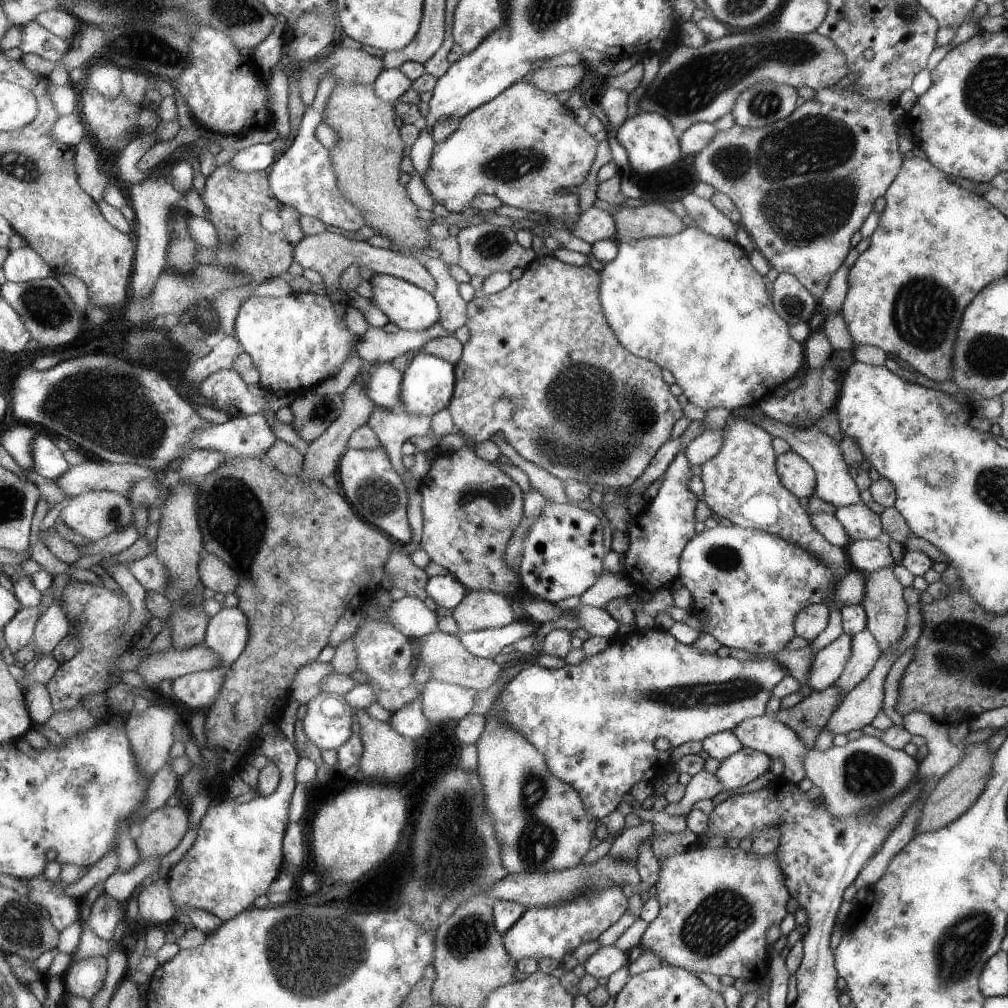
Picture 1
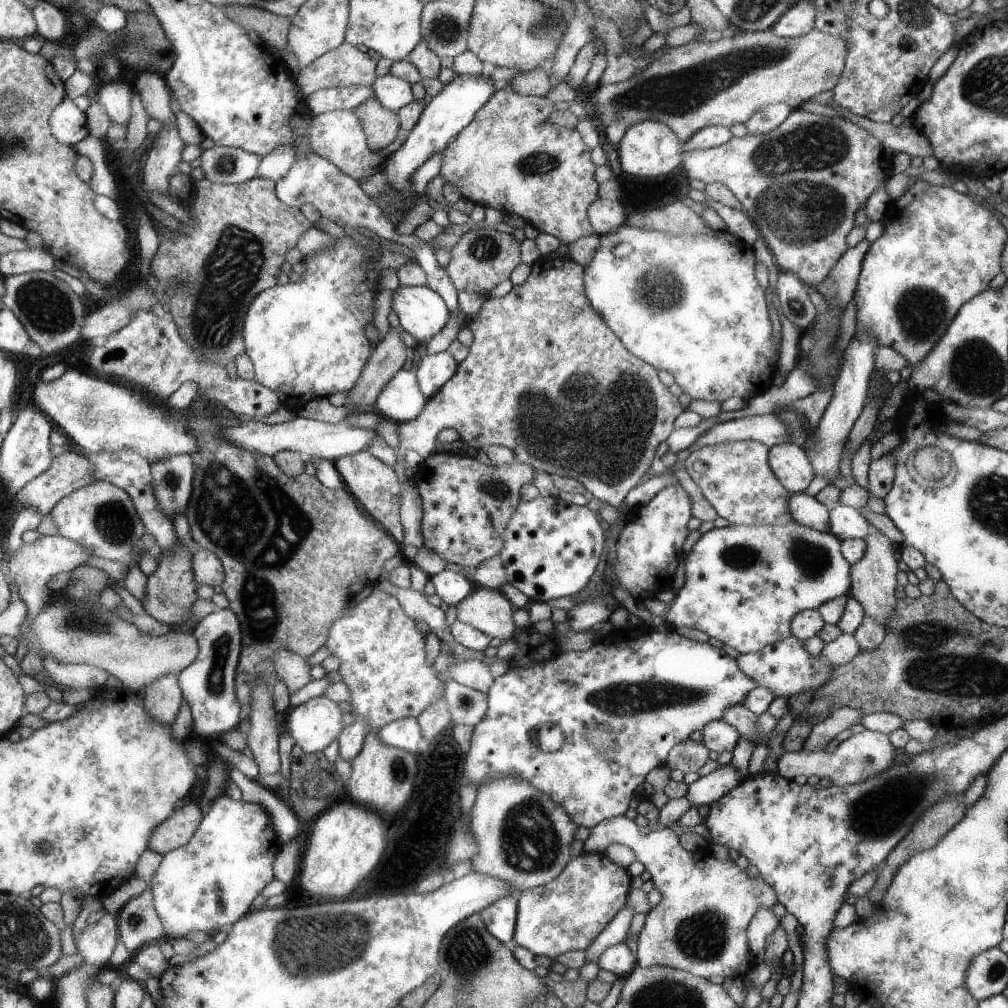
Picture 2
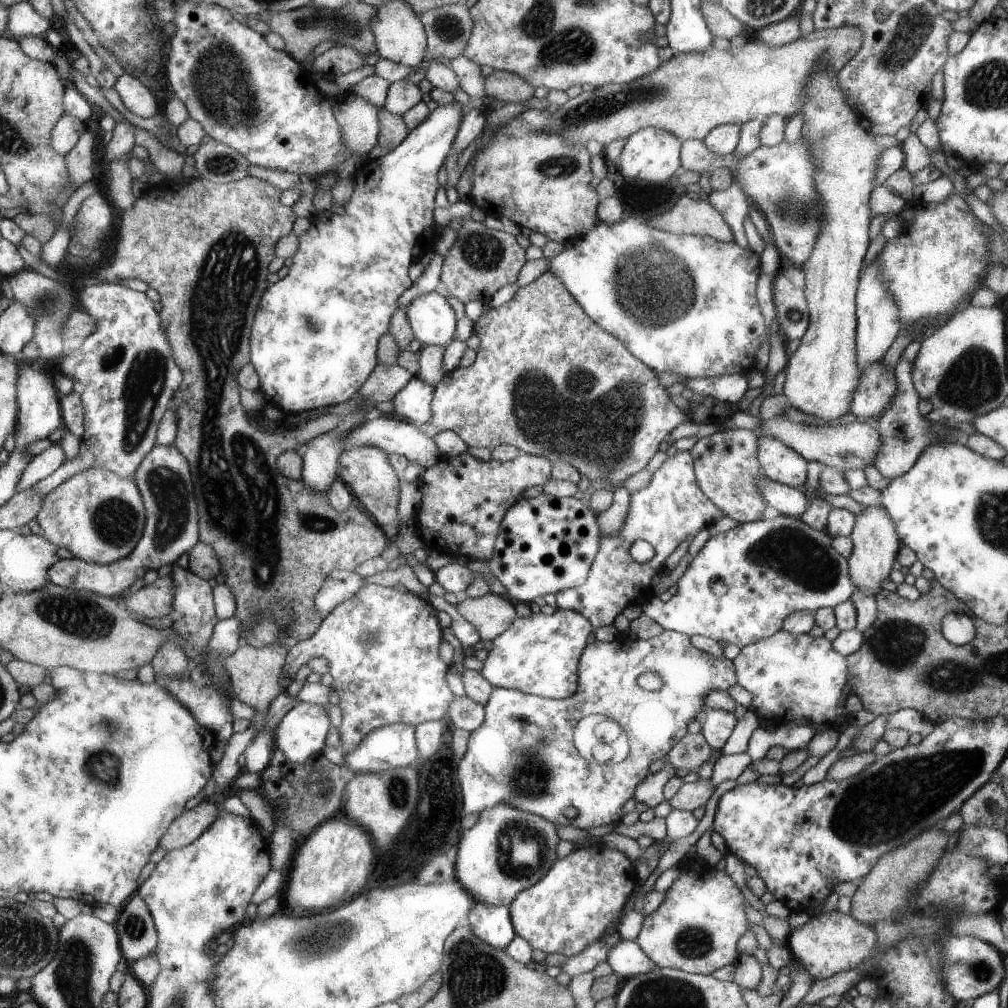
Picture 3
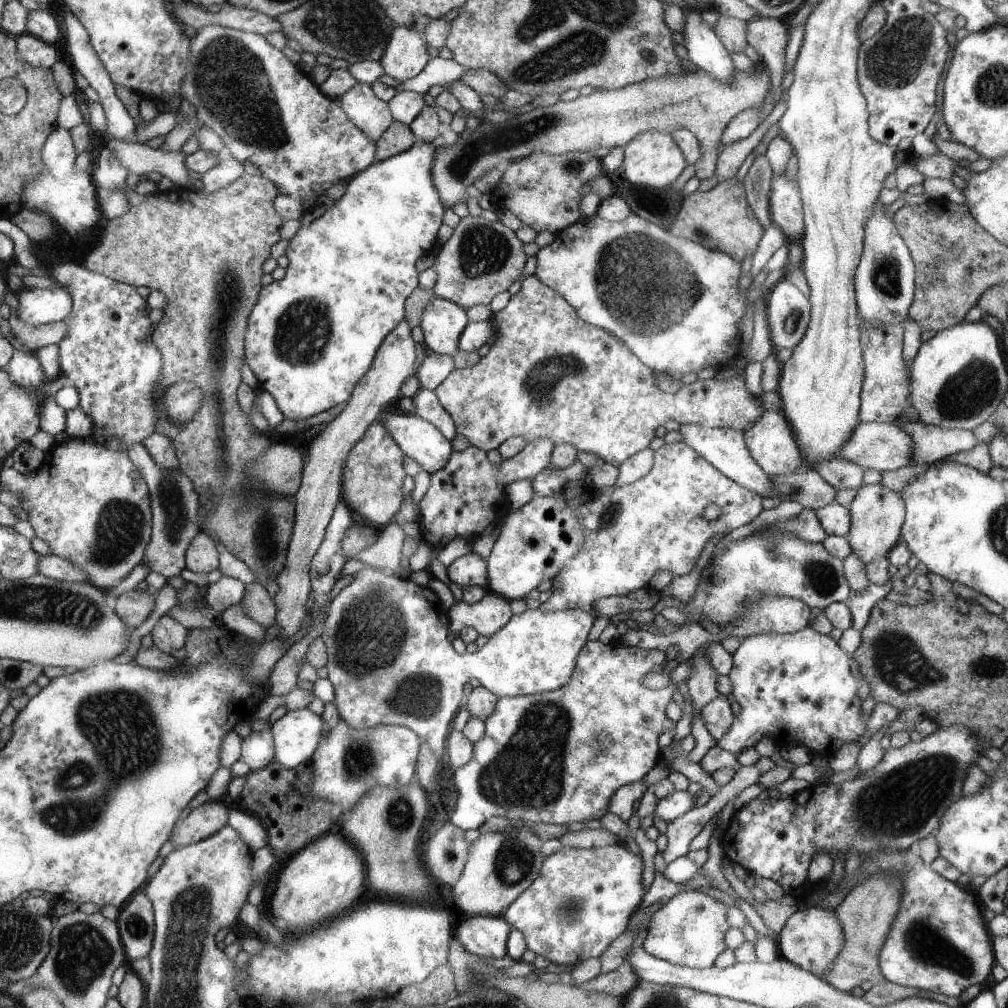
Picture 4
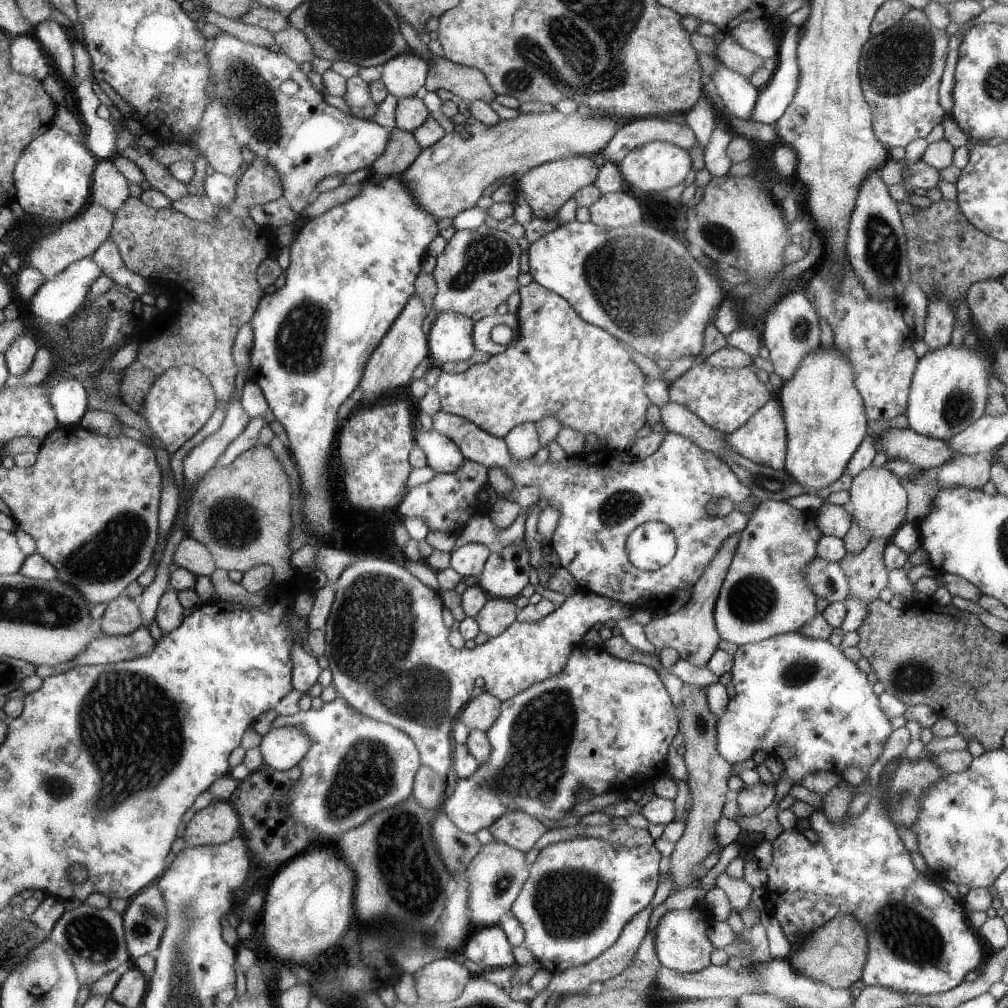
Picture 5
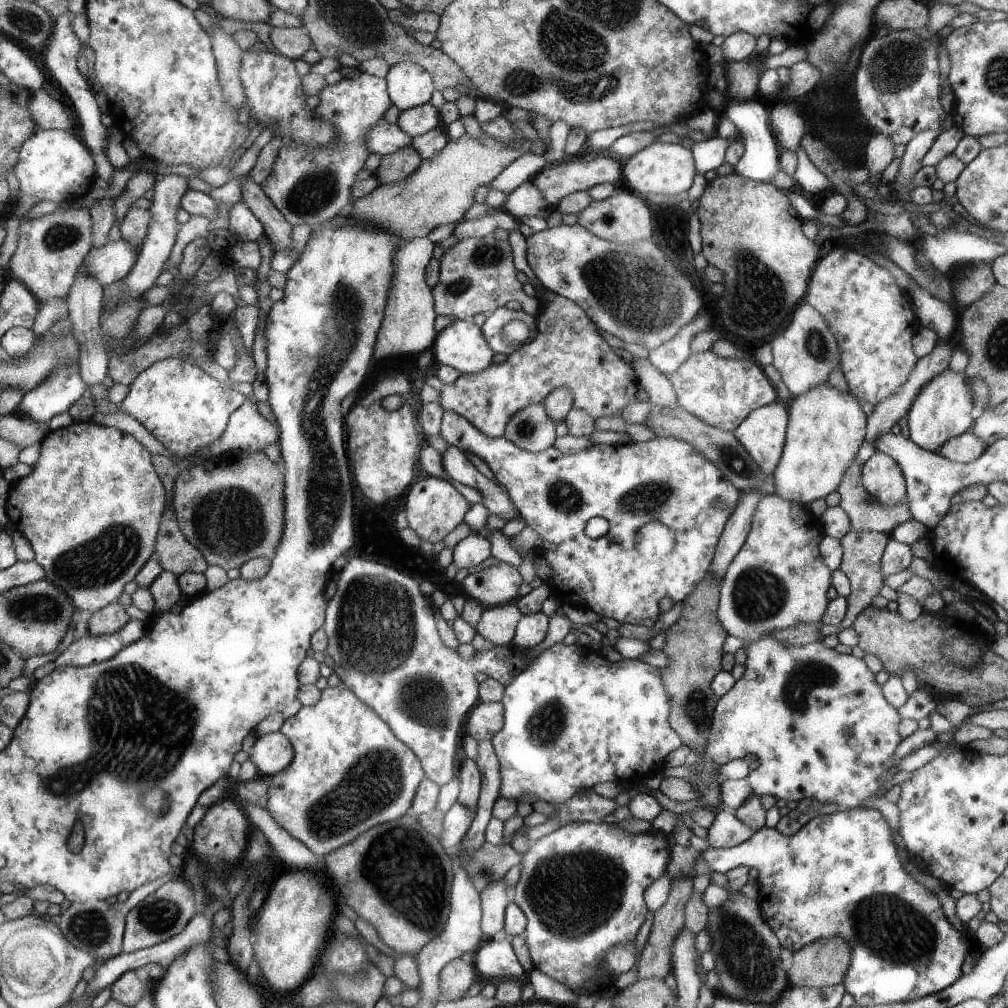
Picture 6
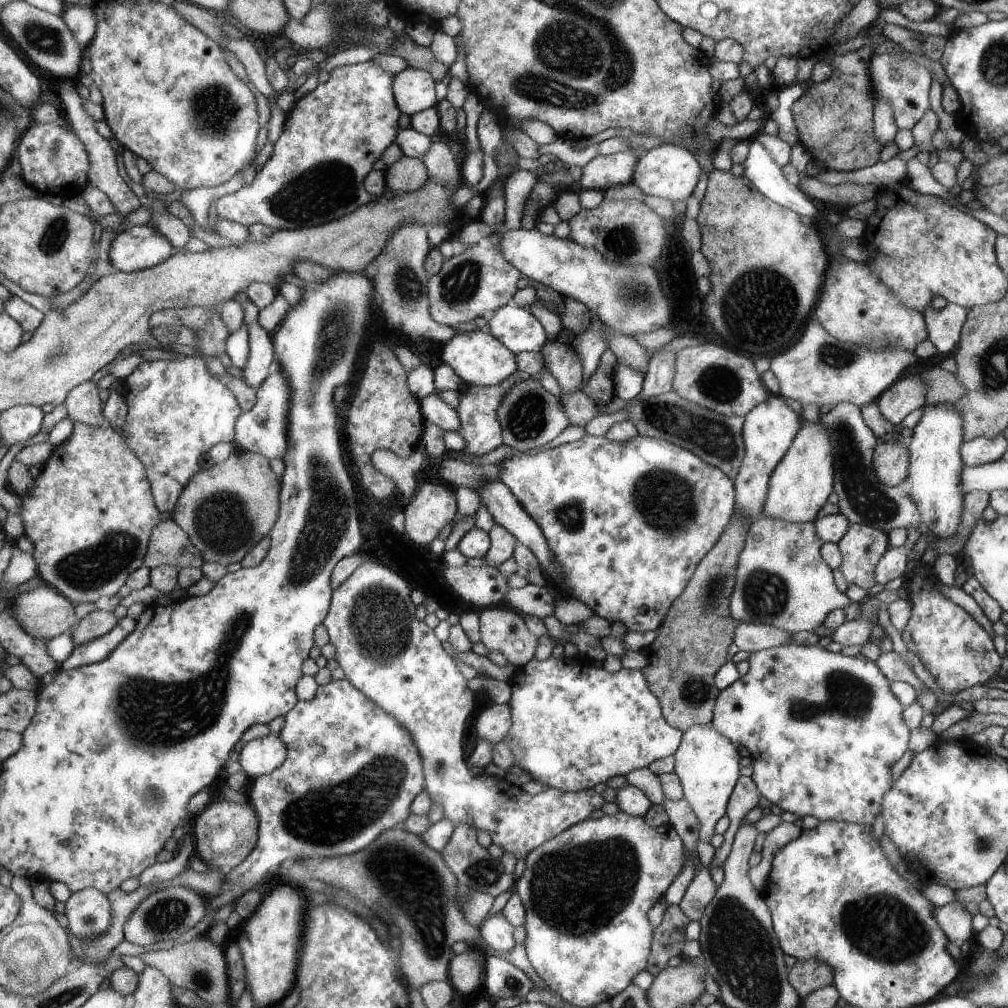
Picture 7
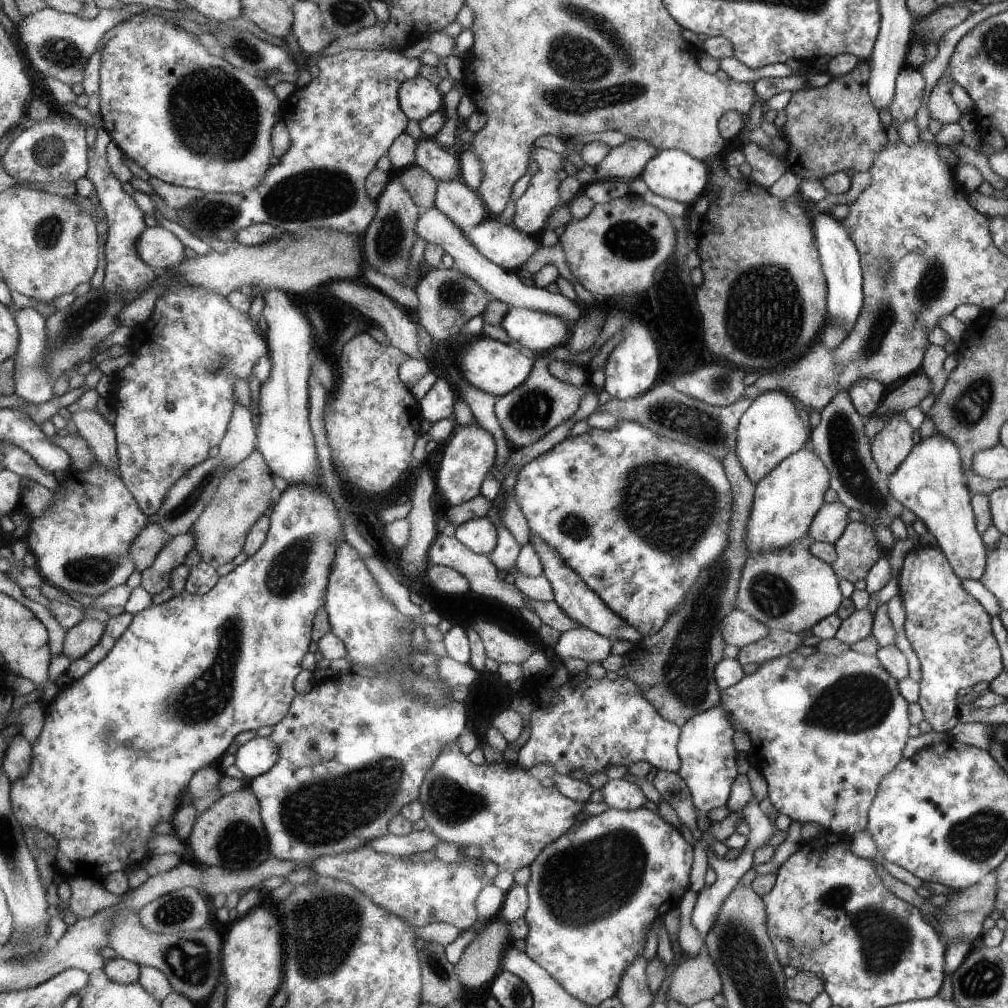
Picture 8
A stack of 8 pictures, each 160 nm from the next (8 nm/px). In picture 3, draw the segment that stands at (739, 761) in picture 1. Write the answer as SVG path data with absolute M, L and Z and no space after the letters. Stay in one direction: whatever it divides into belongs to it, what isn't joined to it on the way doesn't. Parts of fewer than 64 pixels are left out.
M695 780L688 784L683 784L669 800L671 810L692 812L695 808L703 806L713 794L714 789L710 780Z

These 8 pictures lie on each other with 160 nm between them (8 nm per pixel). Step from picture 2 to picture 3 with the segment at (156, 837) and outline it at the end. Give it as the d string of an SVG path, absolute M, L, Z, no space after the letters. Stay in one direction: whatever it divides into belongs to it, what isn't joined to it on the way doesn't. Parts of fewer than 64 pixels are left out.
M207 799L201 801L173 822L168 834L161 840L161 846L169 851L190 846L213 826L213 822L217 822L219 814L221 811L217 804Z

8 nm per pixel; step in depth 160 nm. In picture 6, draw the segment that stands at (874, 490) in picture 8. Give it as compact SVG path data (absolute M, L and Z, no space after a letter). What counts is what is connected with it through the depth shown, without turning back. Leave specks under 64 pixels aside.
M855 457L836 488L840 494L838 505L847 514L851 529L889 534L899 523L913 519L908 504L900 503L894 507L885 508L865 492L860 481L861 469L854 460Z

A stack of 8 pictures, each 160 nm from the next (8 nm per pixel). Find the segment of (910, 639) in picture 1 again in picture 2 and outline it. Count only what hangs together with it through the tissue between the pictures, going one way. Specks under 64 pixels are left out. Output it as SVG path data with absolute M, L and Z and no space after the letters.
M850 707L834 708L825 719L812 726L809 738L802 749L807 751L822 750L841 731L858 724L865 713Z

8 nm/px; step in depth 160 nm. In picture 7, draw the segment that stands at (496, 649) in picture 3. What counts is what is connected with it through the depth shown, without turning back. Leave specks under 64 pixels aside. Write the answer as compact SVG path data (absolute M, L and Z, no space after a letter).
M373 560L357 567L334 591L332 606L323 623L329 631L331 643L337 649L335 660L345 672L345 678L384 711L397 718L401 726L411 733L424 761L427 792L432 794L434 802L441 804L442 816L453 821L455 826L459 821L468 820L467 823L471 823L476 830L487 831L491 842L501 846L503 853L511 853L517 859L524 858L532 848L543 844L576 822L583 821L593 810L601 808L603 798L593 789L563 792L549 787L544 787L538 794L530 796L504 778L473 776L465 768L461 750L461 728L465 724L467 714L473 710L473 692L465 686L465 680L452 656L441 648L435 630L423 619L417 620L417 605L411 600L411 590L414 588L399 574Z

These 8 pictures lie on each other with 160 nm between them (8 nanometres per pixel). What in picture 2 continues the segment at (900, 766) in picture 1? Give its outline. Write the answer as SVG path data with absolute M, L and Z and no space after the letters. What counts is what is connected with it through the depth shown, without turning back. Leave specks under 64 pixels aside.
M865 729L859 734L853 734L847 740L843 740L833 752L826 752L825 749L785 751L776 761L776 774L789 781L792 781L796 775L803 775L805 777L815 776L819 780L828 779L830 785L836 785L837 787L855 785L875 777L893 766L899 760L895 749L887 735Z

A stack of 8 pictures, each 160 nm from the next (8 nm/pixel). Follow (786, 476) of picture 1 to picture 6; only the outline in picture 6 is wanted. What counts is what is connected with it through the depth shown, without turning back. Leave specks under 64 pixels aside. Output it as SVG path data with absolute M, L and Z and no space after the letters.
M777 401L753 409L732 432L758 467L771 475L784 450L787 426L787 406Z

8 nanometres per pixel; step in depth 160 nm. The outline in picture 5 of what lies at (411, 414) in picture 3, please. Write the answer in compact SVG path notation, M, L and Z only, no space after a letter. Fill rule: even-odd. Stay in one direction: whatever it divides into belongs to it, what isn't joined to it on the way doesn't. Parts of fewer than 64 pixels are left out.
M437 409L431 417L433 428L446 436L459 449L463 459L469 459L483 466L500 466L511 478L514 486L534 486L540 490L540 496L548 499L549 504L559 512L559 519L552 533L549 546L557 555L557 564L565 568L576 580L577 588L582 593L613 599L629 607L635 615L642 618L652 612L666 611L668 604L679 592L687 592L699 580L701 573L708 566L708 562L716 556L723 542L732 534L740 533L748 524L749 514L732 509L722 519L713 518L706 512L705 504L711 499L728 498L733 504L741 500L752 500L751 491L741 484L739 479L723 461L715 458L711 453L701 450L693 441L681 435L667 432L653 454L641 459L618 453L616 450L602 449L592 453L580 453L567 457L558 468L554 468L548 461L541 466L534 466L531 459L519 463L513 462L504 439L491 436L472 422L457 415ZM655 521L666 524L676 540L676 549L671 560L656 571L644 571L635 568L628 559L626 538L629 533L640 524Z

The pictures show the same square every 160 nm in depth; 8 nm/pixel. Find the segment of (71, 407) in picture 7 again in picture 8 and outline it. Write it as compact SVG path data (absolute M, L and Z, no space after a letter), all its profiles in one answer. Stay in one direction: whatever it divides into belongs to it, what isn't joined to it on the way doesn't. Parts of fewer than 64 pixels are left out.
M97 409L80 410L72 413L71 418L78 434L92 446L98 461L110 469L117 469L119 473L118 440L114 425L109 424Z

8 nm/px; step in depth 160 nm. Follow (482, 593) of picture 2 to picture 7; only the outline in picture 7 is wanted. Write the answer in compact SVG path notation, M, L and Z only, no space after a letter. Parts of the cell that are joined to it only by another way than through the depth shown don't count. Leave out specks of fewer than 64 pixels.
M493 607L478 609L478 623L480 642L488 651L501 652L507 663L516 668L531 660L539 642L519 614Z

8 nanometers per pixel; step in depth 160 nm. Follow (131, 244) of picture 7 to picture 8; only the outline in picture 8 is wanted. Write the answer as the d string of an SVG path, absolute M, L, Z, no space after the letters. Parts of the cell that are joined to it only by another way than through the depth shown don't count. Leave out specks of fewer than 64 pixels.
M161 225L147 227L137 241L137 250L143 262L158 272L176 268L187 257L183 242Z

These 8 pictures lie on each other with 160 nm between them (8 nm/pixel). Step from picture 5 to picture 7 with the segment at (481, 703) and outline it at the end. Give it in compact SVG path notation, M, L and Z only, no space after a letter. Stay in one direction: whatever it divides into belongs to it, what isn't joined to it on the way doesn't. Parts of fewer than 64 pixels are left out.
M493 703L483 709L475 718L475 734L477 741L486 740L495 744L503 740L511 726L510 708L507 703Z

